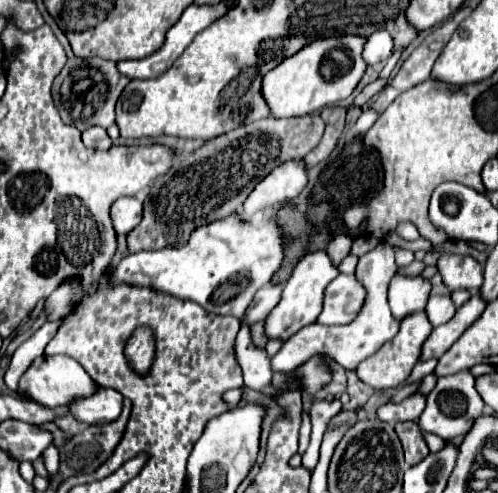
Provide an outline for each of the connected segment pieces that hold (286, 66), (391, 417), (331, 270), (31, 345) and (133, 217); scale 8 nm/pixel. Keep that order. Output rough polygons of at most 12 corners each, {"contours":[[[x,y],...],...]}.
{"contours":[[[366,36],[320,38],[264,76],[274,118],[348,98]],[[412,394],[377,410],[382,422],[416,422],[426,398]],[[306,254],[268,314],[266,336],[288,340],[322,312],[338,266]],[[60,320],[40,326],[18,346],[4,382],[12,392],[18,380],[44,354]],[[120,198],[112,206],[118,234],[128,234],[142,220],[138,198]]]}

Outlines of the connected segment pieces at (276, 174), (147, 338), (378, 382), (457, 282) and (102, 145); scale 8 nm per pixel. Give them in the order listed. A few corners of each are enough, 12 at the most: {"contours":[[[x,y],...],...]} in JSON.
{"contours":[[[304,160],[274,168],[244,202],[248,222],[266,206],[290,202],[308,184]],[[140,326],[126,340],[124,356],[146,374],[155,355],[154,332]],[[426,312],[356,368],[372,390],[398,388],[432,332]],[[442,254],[436,266],[450,290],[478,290],[482,264]],[[102,126],[84,130],[88,148],[108,150],[112,140]]]}

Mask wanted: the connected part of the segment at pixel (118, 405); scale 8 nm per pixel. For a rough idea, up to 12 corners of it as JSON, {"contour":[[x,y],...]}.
{"contour":[[100,388],[70,404],[74,418],[110,424],[122,412],[122,394]]}

